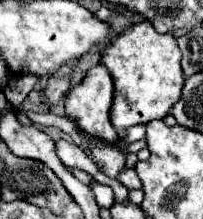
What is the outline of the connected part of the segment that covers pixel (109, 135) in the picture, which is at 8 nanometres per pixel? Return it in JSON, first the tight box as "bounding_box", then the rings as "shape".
{"bounding_box":[65,65,119,143],"shape":[[[103,65],[93,67],[87,77],[69,91],[65,99],[67,117],[75,119],[77,125],[89,135],[105,139],[107,143],[115,143],[119,137],[109,119],[113,91],[113,79],[109,71]]]}

